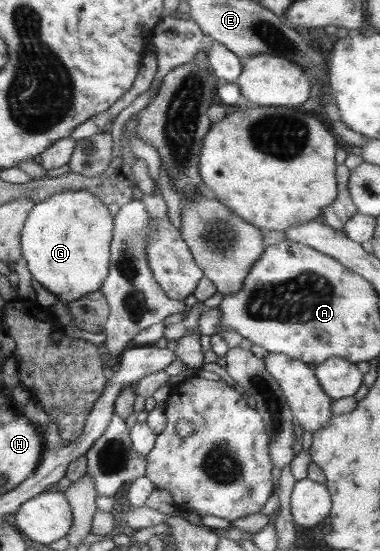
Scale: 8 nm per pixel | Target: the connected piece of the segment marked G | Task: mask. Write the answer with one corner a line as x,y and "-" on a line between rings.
66,189
33,205
21,231
22,255
36,281
58,298
58,306
99,291
108,276
114,217
88,190

